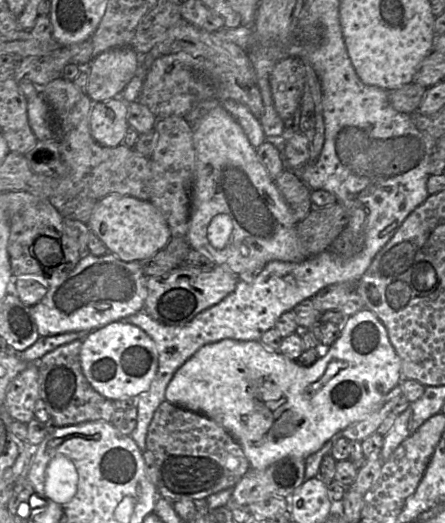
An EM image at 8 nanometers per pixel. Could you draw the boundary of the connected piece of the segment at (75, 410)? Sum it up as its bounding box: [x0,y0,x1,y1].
[38,340,115,427]

